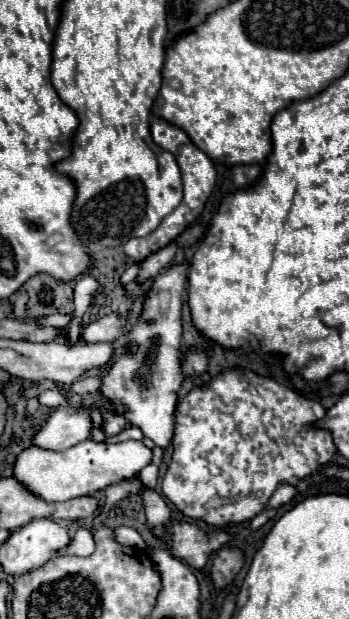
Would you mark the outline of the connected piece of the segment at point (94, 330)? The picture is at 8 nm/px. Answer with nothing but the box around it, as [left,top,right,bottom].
[81,314,127,342]

